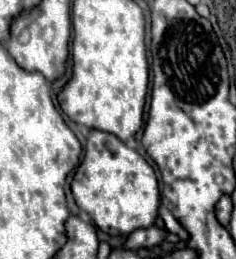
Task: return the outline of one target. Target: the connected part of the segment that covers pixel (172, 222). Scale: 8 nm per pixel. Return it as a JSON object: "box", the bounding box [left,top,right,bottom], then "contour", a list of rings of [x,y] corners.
{"box":[159,204,188,241],"contour":[[[161,204],[159,208],[159,216],[163,219],[165,227],[169,232],[176,234],[183,241],[188,240],[188,232],[186,232],[186,230],[174,218],[171,211],[168,210],[163,204]]]}

